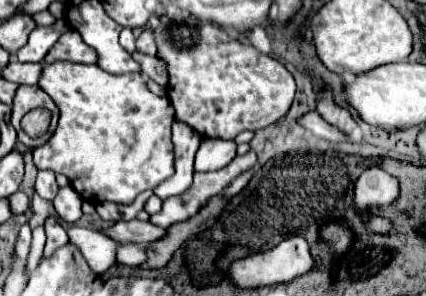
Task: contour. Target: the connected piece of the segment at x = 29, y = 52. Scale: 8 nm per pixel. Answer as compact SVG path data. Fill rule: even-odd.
M58 19L54 25L50 27L36 27L30 33L28 43L18 51L18 59L22 63L40 63L44 59L44 55L48 53L48 49L58 41L58 37L68 31L68 23L64 19Z

